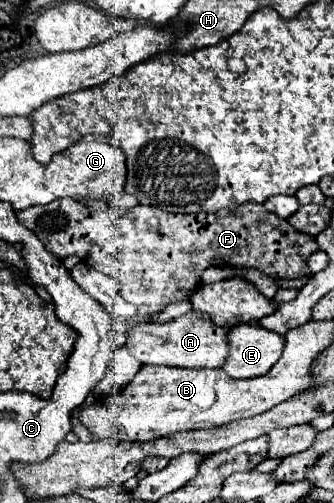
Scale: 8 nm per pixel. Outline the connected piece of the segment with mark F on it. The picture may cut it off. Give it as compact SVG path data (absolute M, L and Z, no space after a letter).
M62 198L46 206L34 206L16 212L22 226L38 236L50 254L56 258L66 258L78 254L82 262L98 272L114 278L122 288L122 298L136 306L140 314L156 314L170 302L184 300L190 290L196 288L200 276L210 266L244 266L262 270L274 278L302 278L310 274L308 258L318 250L314 236L306 236L290 228L290 224L270 212L264 204L242 204L236 210L222 212L198 212L198 214L172 214L154 206L136 206L126 216L116 216L114 208L92 210L76 200Z

